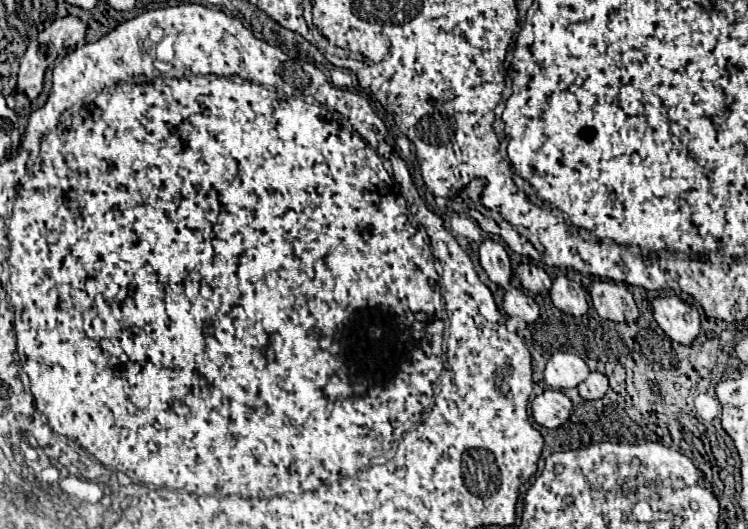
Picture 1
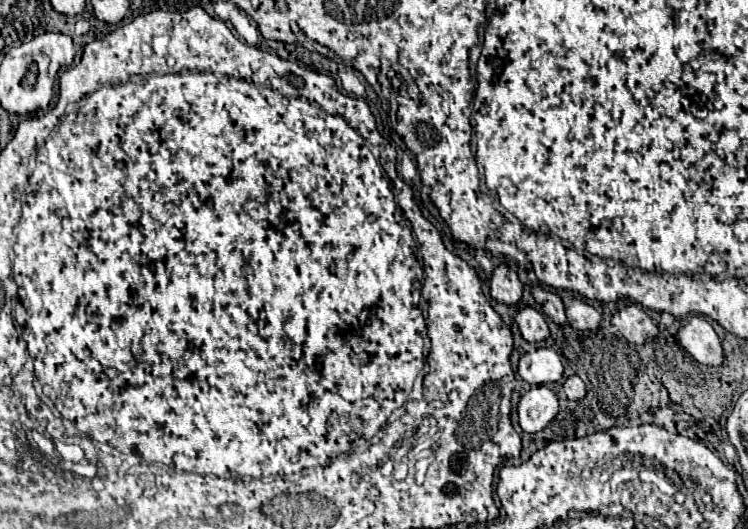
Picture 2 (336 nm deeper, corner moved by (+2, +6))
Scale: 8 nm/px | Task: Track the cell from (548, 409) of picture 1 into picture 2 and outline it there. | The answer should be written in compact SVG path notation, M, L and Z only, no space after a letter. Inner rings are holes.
M534 385L518 403L520 427L526 433L542 431L558 413L558 397L546 385Z

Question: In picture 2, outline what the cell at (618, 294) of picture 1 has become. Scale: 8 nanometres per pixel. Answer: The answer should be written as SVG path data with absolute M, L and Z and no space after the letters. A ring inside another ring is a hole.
M626 305L618 309L612 315L612 325L630 341L636 345L642 345L646 339L656 337L658 327L652 323L652 319L646 315L642 307Z

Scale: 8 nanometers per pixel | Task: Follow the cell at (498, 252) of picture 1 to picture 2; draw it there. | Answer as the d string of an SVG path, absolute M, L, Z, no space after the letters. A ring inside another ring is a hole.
M498 265L490 277L490 295L506 305L516 305L522 297L522 283L514 269Z

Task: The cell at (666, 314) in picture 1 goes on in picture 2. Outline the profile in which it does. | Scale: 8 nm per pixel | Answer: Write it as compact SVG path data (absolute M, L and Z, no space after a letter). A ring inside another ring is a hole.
M690 315L686 323L678 331L682 347L698 361L704 365L720 365L724 355L722 355L722 345L712 329L712 325L700 317L700 315Z

